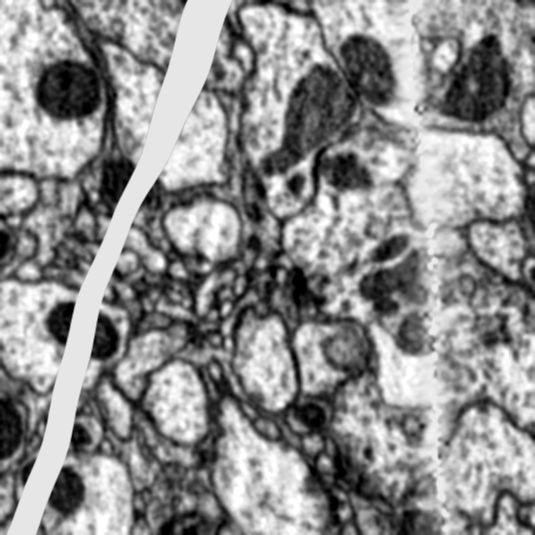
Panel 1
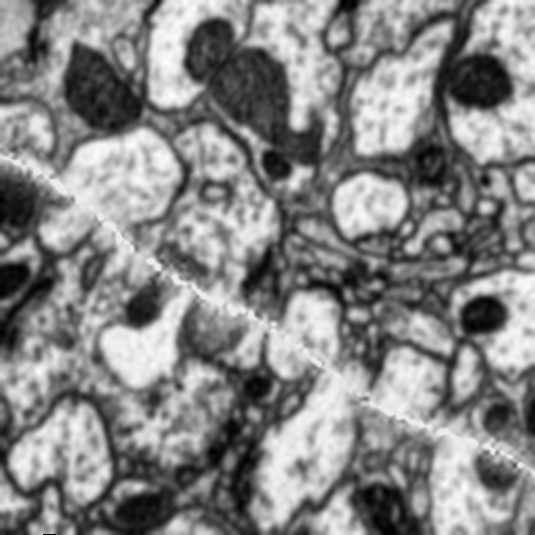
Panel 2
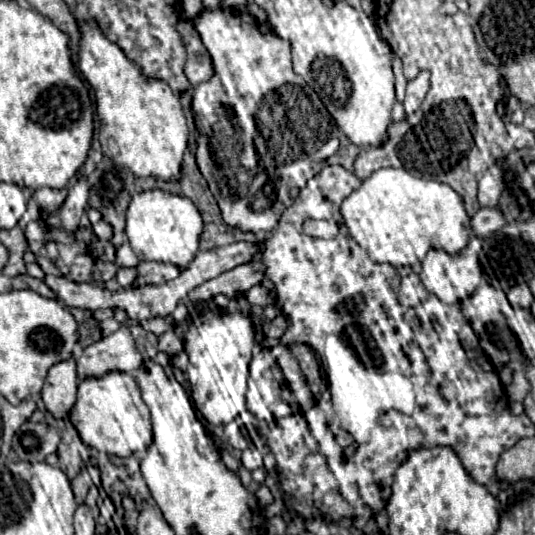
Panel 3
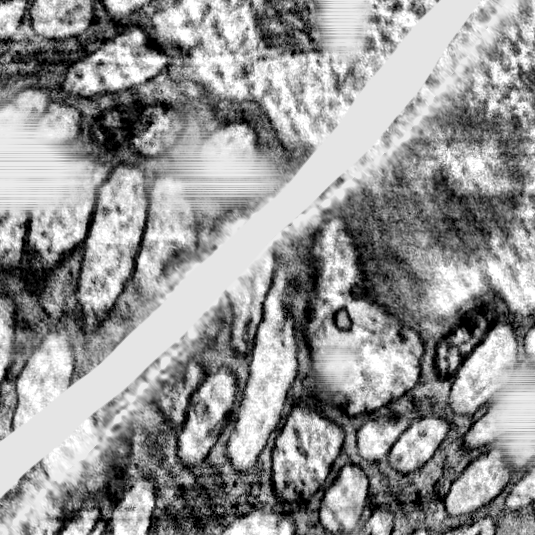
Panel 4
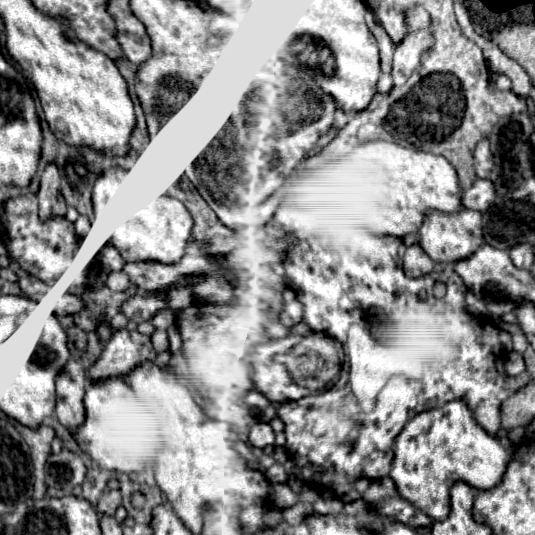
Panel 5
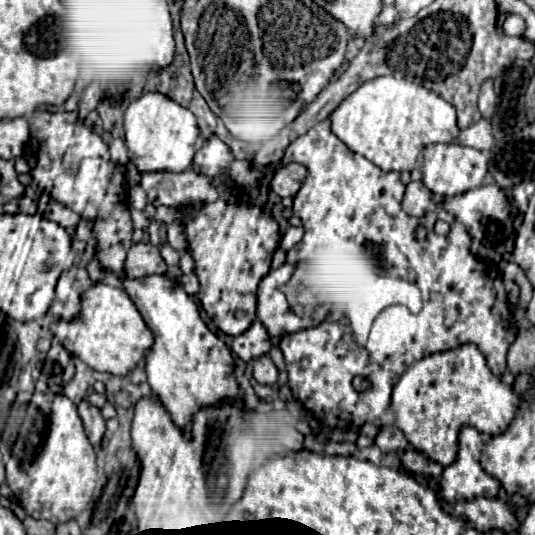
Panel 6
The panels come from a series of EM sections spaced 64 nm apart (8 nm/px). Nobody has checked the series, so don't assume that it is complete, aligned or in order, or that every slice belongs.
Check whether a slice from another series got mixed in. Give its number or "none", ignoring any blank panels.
4

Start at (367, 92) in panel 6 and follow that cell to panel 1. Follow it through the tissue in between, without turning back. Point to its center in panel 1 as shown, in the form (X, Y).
(455, 177)

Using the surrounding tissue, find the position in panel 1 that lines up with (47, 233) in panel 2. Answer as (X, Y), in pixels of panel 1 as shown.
(512, 239)

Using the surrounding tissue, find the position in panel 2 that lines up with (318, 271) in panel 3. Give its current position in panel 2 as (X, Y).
(216, 231)

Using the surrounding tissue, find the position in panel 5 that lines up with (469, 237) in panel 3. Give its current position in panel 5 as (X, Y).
(470, 205)

